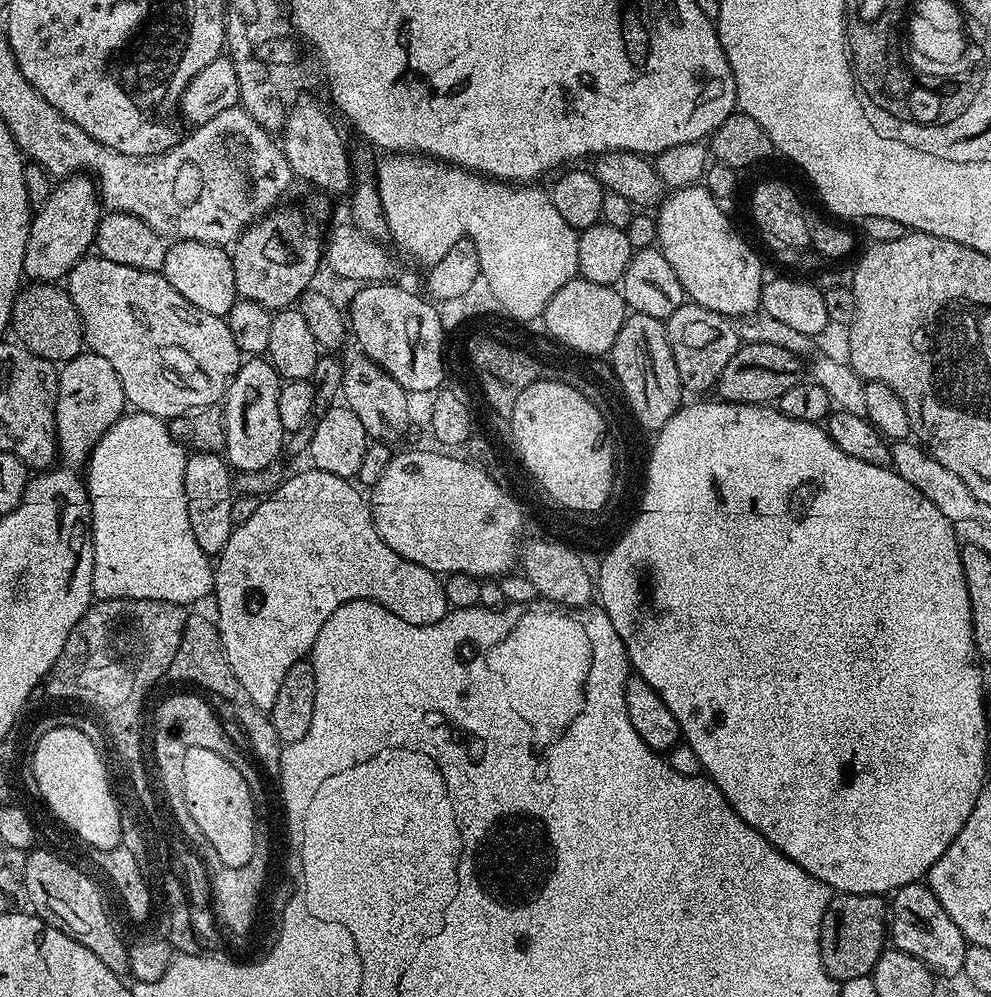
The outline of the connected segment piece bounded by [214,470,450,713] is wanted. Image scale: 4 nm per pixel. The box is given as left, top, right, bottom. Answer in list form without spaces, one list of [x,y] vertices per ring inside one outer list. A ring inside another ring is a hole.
[[[319,470],[307,471],[300,472],[297,476],[289,475],[280,487],[263,497],[257,503],[254,514],[250,514],[250,519],[233,527],[226,546],[214,560],[214,601],[216,600],[214,623],[220,632],[222,650],[230,662],[230,670],[234,670],[234,674],[238,678],[238,682],[242,682],[246,694],[250,694],[250,702],[254,702],[254,706],[258,706],[258,710],[266,713],[271,713],[274,701],[278,699],[278,689],[282,686],[282,678],[286,678],[286,670],[290,670],[290,666],[294,666],[294,662],[305,659],[311,653],[314,642],[318,638],[318,630],[322,630],[322,626],[326,626],[326,618],[330,618],[330,614],[334,614],[334,610],[338,610],[338,606],[351,600],[374,600],[398,618],[402,618],[402,622],[414,626],[426,626],[438,622],[450,611],[450,605],[444,593],[444,580],[437,573],[402,558],[397,552],[390,550],[390,546],[386,546],[386,542],[378,534],[372,521],[369,501],[365,497],[364,500],[360,497],[359,490],[361,491],[361,489],[351,479],[326,474]]]

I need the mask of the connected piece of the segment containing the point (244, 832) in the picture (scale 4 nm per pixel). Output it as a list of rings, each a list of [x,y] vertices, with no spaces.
[[[191,748],[182,758],[182,790],[190,818],[198,822],[198,830],[206,834],[206,842],[214,846],[218,858],[226,866],[246,866],[254,858],[258,804],[238,770],[222,754],[214,754],[214,750]]]

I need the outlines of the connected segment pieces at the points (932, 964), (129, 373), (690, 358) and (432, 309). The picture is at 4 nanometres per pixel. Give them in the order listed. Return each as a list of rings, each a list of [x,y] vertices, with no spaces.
[[[917,882],[896,889],[890,896],[890,940],[895,951],[905,952],[922,962],[937,977],[957,976],[964,971],[968,941],[954,926],[954,918],[942,910],[942,902],[927,883]]]
[[[87,256],[81,259],[68,272],[64,282],[65,289],[75,308],[79,312],[80,324],[83,326],[84,341],[87,349],[95,356],[106,359],[110,366],[114,367],[114,372],[122,383],[122,390],[125,401],[135,410],[148,413],[151,416],[163,420],[180,417],[187,410],[205,408],[208,405],[217,405],[224,396],[229,382],[236,376],[237,370],[242,363],[242,353],[240,347],[234,342],[234,336],[230,333],[230,328],[225,317],[214,314],[206,314],[205,311],[198,310],[196,306],[188,302],[182,294],[178,293],[174,286],[171,286],[163,273],[154,271],[137,270],[132,266],[124,266],[122,263],[111,262],[101,256]]]
[[[685,302],[681,308],[674,310],[674,314],[668,316],[666,327],[670,350],[674,350],[674,366],[678,366],[681,389],[685,393],[715,389],[722,370],[726,370],[730,358],[734,358],[736,351],[742,347],[737,325],[729,317]]]
[[[368,282],[352,296],[352,305],[347,306],[346,316],[350,321],[350,332],[360,343],[360,348],[367,359],[372,360],[386,374],[398,382],[404,391],[409,394],[415,392],[428,392],[432,394],[445,383],[444,380],[444,337],[446,331],[440,321],[438,308],[435,303],[423,300],[416,292],[408,288],[399,288],[396,282]]]

